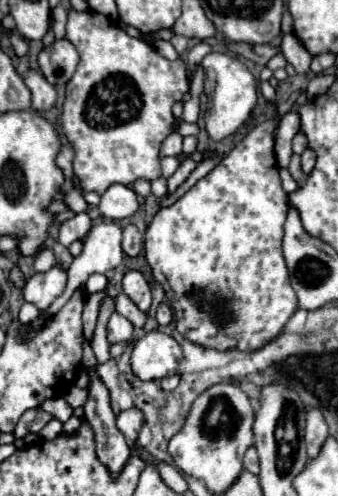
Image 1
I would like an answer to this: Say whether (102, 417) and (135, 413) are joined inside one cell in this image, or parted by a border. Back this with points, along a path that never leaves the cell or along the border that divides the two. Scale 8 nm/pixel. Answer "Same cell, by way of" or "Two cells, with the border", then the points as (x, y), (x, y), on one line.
Two cells, with the border (117, 416), (118, 429), (122, 432), (122, 435), (124, 435), (124, 437), (127, 439), (127, 442), (129, 442), (129, 444), (132, 446)

